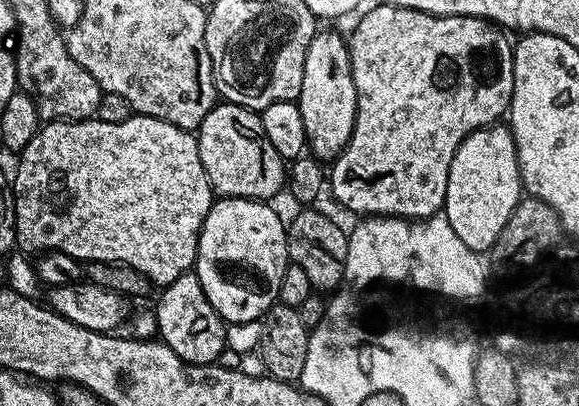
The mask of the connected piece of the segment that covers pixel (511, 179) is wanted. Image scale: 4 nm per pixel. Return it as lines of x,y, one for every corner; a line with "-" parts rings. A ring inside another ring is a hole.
505,123
477,128
463,138
448,170
444,215
452,222
452,230
456,230
456,238
460,238
464,246
479,254
489,253
504,222
508,222
523,196
514,135

